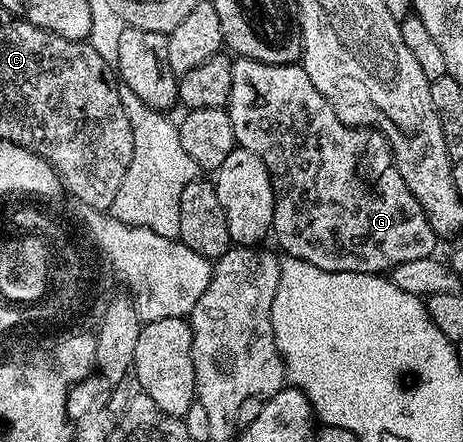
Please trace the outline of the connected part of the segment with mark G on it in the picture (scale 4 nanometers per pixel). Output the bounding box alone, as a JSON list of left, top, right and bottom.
[228,59,440,274]

